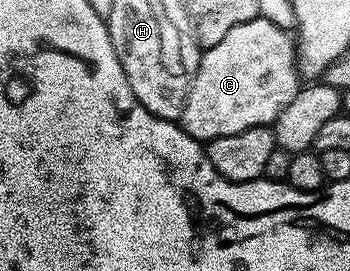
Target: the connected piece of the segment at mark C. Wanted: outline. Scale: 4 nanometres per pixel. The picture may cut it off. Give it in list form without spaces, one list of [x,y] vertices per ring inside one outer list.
[[[263,18],[242,22],[242,26],[234,26],[234,30],[229,30],[218,46],[203,49],[196,78],[188,88],[186,106],[178,123],[186,134],[201,142],[223,138],[225,134],[242,134],[242,130],[272,126],[301,87],[293,37],[285,29],[274,26],[274,22]]]

